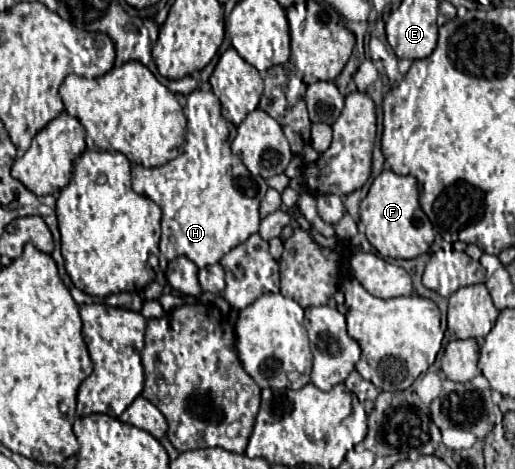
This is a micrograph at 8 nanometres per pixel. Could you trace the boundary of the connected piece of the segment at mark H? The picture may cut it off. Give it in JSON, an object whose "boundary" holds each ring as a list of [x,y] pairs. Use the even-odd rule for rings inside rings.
{"boundary":[[[192,91],[186,97],[184,113],[188,119],[186,141],[178,157],[154,169],[132,167],[132,189],[162,209],[160,249],[164,257],[172,261],[186,255],[198,267],[206,267],[218,263],[224,253],[258,231],[258,205],[268,185],[262,177],[254,177],[240,159],[234,159],[230,143],[236,137],[236,125],[222,117],[214,93]]]}

